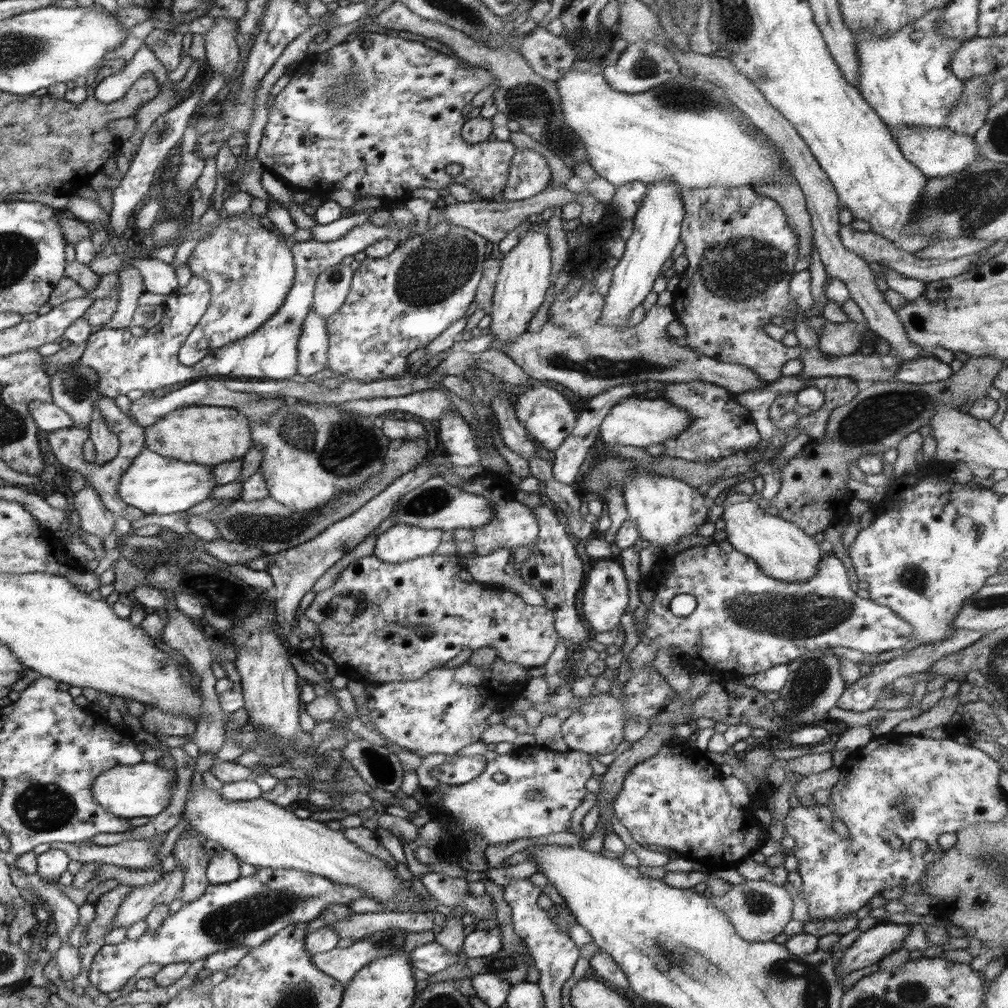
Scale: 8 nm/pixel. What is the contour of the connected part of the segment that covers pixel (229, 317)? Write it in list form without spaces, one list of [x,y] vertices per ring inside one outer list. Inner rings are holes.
[[[232,216],[228,221],[218,222],[212,233],[195,246],[185,264],[193,275],[201,276],[210,285],[212,295],[207,312],[179,350],[182,365],[197,365],[213,350],[244,341],[246,336],[258,331],[281,310],[295,284],[292,241],[282,233],[276,235],[266,229],[254,217],[236,219]]]

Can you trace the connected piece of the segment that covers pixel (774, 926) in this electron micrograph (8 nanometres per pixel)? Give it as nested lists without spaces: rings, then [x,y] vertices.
[[[748,880],[733,887],[724,896],[710,895],[710,900],[720,912],[726,914],[730,924],[734,926],[738,936],[748,942],[768,942],[774,936],[782,934],[784,928],[792,920],[792,897],[783,885],[772,884],[764,880]]]

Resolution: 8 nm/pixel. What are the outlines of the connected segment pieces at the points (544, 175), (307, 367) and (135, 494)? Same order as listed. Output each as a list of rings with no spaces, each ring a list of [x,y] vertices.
[[[517,148],[501,199],[518,201],[530,198],[546,189],[551,179],[551,168],[544,156],[531,148]]]
[[[310,310],[298,340],[298,374],[310,377],[328,369],[329,335],[322,316]]]
[[[144,446],[127,468],[118,492],[124,502],[145,514],[174,514],[174,512],[184,512],[199,502],[204,502],[216,486],[217,482],[213,479],[213,467],[166,458]]]

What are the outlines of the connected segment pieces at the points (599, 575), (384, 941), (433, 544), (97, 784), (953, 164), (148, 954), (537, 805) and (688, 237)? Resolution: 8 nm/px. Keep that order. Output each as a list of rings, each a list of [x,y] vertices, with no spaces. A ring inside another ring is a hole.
[[[602,559],[585,574],[582,582],[582,616],[596,632],[614,630],[620,624],[620,617],[628,611],[628,582],[622,563],[616,559]]]
[[[394,928],[386,932],[374,932],[347,948],[336,947],[328,952],[313,954],[311,961],[318,970],[340,983],[350,982],[359,970],[371,962],[403,948],[407,934],[404,930]]]
[[[398,523],[377,536],[373,554],[390,564],[431,555],[440,546],[443,530],[426,530],[419,526]]]
[[[140,762],[137,765],[120,765],[104,771],[92,785],[94,800],[118,818],[152,818],[162,813],[170,805],[172,790],[176,786],[177,773],[166,770],[158,763]]]
[[[909,126],[891,129],[901,153],[906,160],[917,166],[928,178],[945,177],[965,169],[971,162],[983,156],[977,149],[974,137],[969,134],[954,134],[951,130],[941,127]]]
[[[259,868],[248,877],[209,884],[200,898],[170,914],[154,932],[145,932],[135,940],[102,945],[90,966],[89,980],[100,992],[115,996],[144,964],[192,963],[225,948],[242,945],[256,948],[286,926],[298,922],[309,924],[320,918],[326,906],[348,905],[360,897],[367,897],[367,892],[353,884],[335,884],[301,870]]]
[[[479,740],[474,744],[465,746],[457,752],[457,756],[484,756],[486,766],[484,772],[478,775],[478,778],[460,784],[460,786],[448,786],[448,784],[438,784],[432,775],[428,774],[432,769],[439,764],[449,760],[449,755],[444,754],[429,754],[422,756],[422,763],[415,771],[418,774],[418,782],[420,787],[432,789],[441,794],[441,798],[437,804],[441,804],[439,809],[438,821],[442,824],[443,831],[446,832],[443,847],[439,849],[431,849],[433,858],[440,858],[440,854],[452,854],[457,850],[461,852],[466,846],[466,840],[484,840],[486,844],[498,845],[500,843],[512,842],[518,839],[534,839],[541,836],[548,836],[559,832],[567,832],[570,826],[570,819],[574,810],[580,806],[586,796],[586,783],[593,777],[592,768],[588,763],[590,755],[582,751],[551,751],[543,746],[528,745],[516,748],[515,752],[506,755],[498,754],[496,751],[490,751],[486,744]],[[496,773],[504,774],[506,782],[496,782],[493,776]],[[449,826],[459,826],[460,835],[451,833]]]
[[[737,186],[734,189],[724,189],[723,187],[709,187],[704,189],[681,189],[679,197],[682,199],[684,218],[681,222],[680,242],[684,244],[684,256],[688,258],[688,266],[680,276],[680,282],[676,289],[672,292],[673,303],[672,311],[676,313],[676,317],[686,328],[686,337],[682,339],[690,349],[706,356],[712,357],[718,361],[738,364],[752,370],[760,381],[766,383],[776,382],[778,378],[782,378],[782,367],[789,360],[798,359],[801,354],[801,348],[797,345],[795,348],[784,346],[781,341],[770,338],[764,332],[764,326],[767,327],[774,317],[787,317],[788,311],[798,311],[798,304],[794,302],[794,298],[790,295],[790,279],[795,275],[794,264],[799,260],[799,238],[797,232],[788,224],[783,208],[771,198],[764,196],[755,189],[748,186]]]

